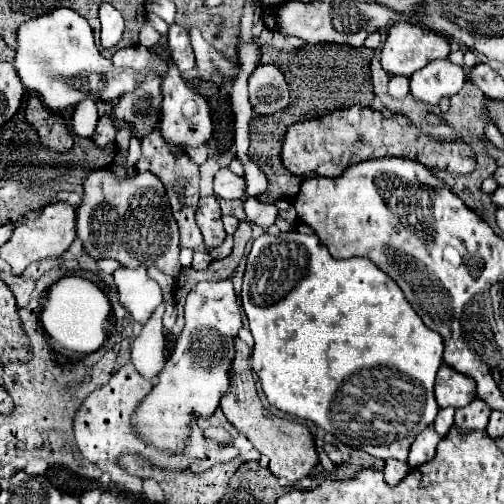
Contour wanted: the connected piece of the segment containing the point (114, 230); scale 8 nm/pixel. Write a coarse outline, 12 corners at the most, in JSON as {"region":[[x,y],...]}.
{"region":[[93,170],[77,236],[93,258],[181,272],[153,172]]}

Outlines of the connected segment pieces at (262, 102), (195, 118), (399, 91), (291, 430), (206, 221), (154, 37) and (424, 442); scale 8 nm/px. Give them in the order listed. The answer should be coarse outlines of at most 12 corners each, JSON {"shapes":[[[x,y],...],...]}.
{"shapes":[[[273,64],[249,76],[251,106],[281,112],[289,102],[283,74]],[[171,54],[161,134],[173,150],[211,138],[207,100],[187,88]],[[391,76],[389,94],[403,98],[409,92],[409,78]],[[235,338],[227,420],[293,484],[319,462],[303,424],[271,416]],[[201,198],[195,212],[205,252],[221,246],[223,230],[217,198]],[[141,28],[139,44],[151,48],[159,42],[153,28]],[[425,428],[407,458],[409,466],[421,466],[435,456],[441,436]]]}

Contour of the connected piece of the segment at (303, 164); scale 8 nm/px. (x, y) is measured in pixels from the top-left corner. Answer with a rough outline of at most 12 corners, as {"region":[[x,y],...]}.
{"region":[[365,106],[287,128],[281,160],[297,176],[399,156],[471,174],[463,140],[423,134]]}

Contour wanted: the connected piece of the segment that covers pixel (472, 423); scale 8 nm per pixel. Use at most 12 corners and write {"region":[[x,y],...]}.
{"region":[[475,398],[455,412],[461,430],[487,428],[489,412]]}

